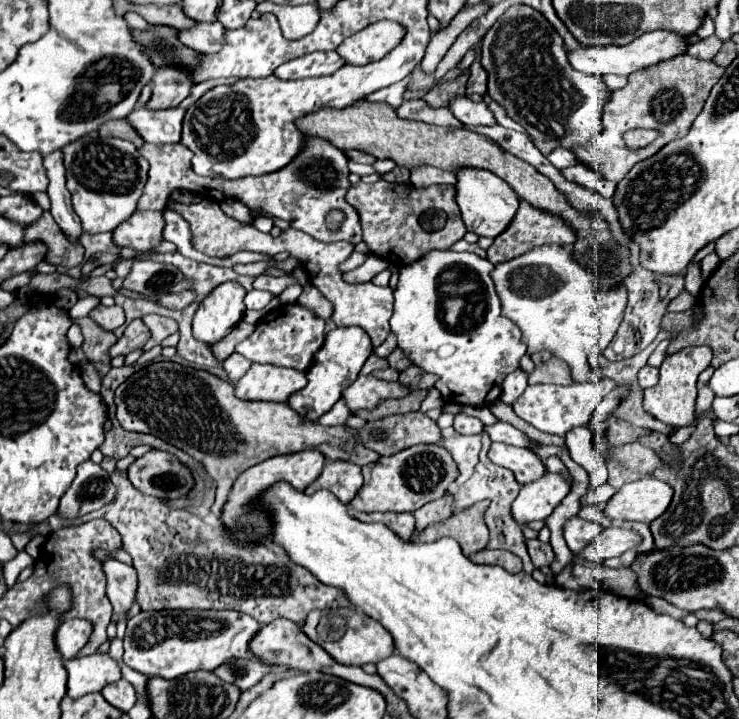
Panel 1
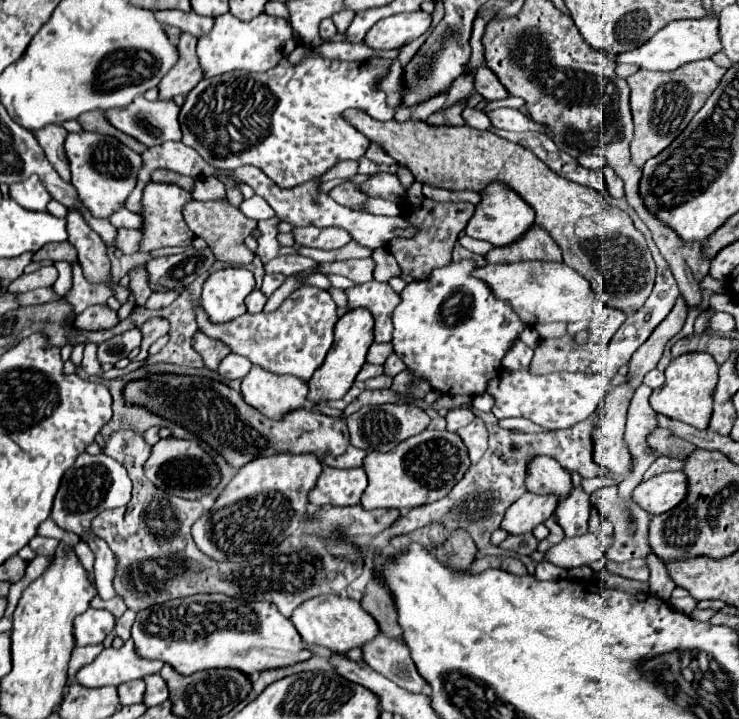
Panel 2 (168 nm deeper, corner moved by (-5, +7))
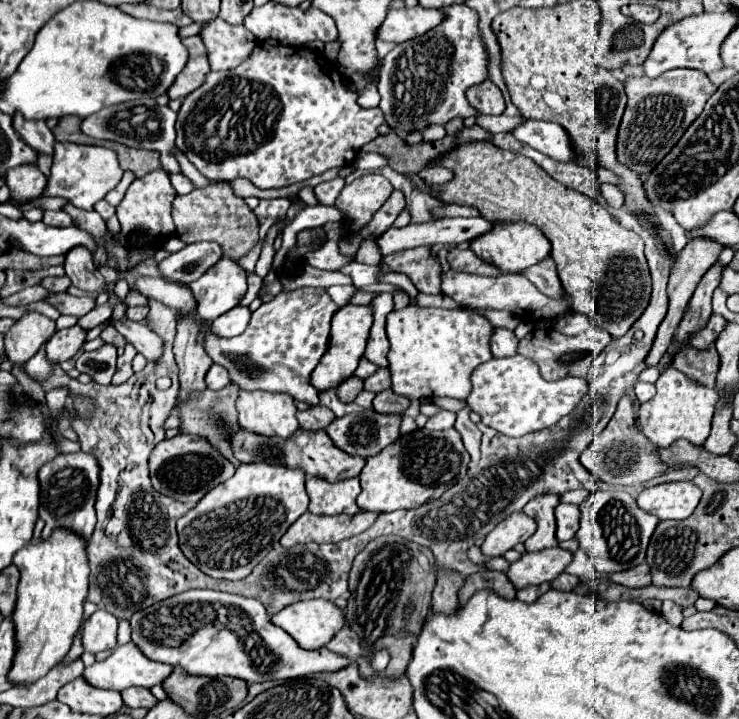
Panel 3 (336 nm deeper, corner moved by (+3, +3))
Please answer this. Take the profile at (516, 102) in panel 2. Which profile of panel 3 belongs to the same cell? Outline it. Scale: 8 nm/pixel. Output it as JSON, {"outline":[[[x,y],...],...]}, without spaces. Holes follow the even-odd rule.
{"outline":[[[450,5],[442,9],[446,19],[428,31],[422,37],[398,43],[382,61],[380,61],[380,109],[384,113],[384,123],[394,129],[400,137],[412,131],[424,131],[430,125],[446,125],[450,119],[466,119],[476,115],[476,111],[466,101],[466,89],[488,79],[488,51],[482,41],[478,27],[478,13],[468,5]]]}

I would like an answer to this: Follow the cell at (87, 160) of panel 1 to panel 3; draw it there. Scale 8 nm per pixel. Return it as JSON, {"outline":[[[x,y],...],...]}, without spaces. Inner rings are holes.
{"outline":[[[56,143],[54,145],[54,163],[48,185],[41,197],[64,197],[72,205],[84,211],[92,211],[94,203],[104,199],[108,191],[112,191],[120,177],[122,169],[114,151],[92,145],[76,145],[76,143]]]}

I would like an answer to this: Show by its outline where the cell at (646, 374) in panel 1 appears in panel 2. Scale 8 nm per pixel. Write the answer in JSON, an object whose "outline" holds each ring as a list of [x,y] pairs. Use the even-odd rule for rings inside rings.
{"outline":[[[652,369],[652,371],[646,373],[646,377],[644,377],[644,385],[652,387],[652,389],[662,387],[662,385],[664,385],[664,373],[658,371],[658,369]]]}

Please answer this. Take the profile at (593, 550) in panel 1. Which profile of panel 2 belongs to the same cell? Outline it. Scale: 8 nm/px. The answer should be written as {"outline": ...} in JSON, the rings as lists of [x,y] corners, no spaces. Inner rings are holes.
{"outline":[[[586,533],[580,537],[564,539],[556,547],[546,551],[546,561],[572,569],[580,565],[590,565],[598,559],[602,559],[602,553],[606,553],[608,545],[612,545],[612,535],[602,535],[596,537],[596,533]]]}

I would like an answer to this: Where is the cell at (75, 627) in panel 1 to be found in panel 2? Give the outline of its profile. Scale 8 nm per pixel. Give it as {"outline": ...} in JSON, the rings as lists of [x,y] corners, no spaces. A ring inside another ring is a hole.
{"outline":[[[86,609],[84,615],[74,619],[74,639],[76,645],[92,645],[102,643],[106,635],[114,629],[114,615],[106,609]]]}

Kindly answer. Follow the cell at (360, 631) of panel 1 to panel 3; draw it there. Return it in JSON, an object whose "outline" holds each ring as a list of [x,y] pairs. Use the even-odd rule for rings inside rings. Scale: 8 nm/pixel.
{"outline":[[[326,599],[292,603],[270,619],[304,649],[324,647],[346,625],[342,609]]]}

